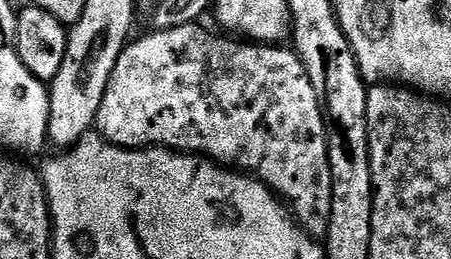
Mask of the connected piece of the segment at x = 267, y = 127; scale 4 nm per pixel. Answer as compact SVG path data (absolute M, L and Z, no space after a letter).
M200 23L178 25L176 29L149 30L149 35L141 39L133 38L125 46L124 52L114 65L114 73L106 85L106 97L102 97L102 109L98 109L95 130L100 138L114 147L129 149L171 149L197 157L211 159L221 165L235 165L241 172L255 173L260 182L265 183L272 194L290 205L291 214L303 227L306 234L313 239L323 240L330 225L330 201L332 200L332 178L330 177L330 157L328 156L328 138L324 128L324 114L318 101L318 93L314 93L314 85L310 82L310 73L306 73L306 65L296 56L295 50L284 45L261 45L255 41L237 41L223 34L215 35L207 31Z

